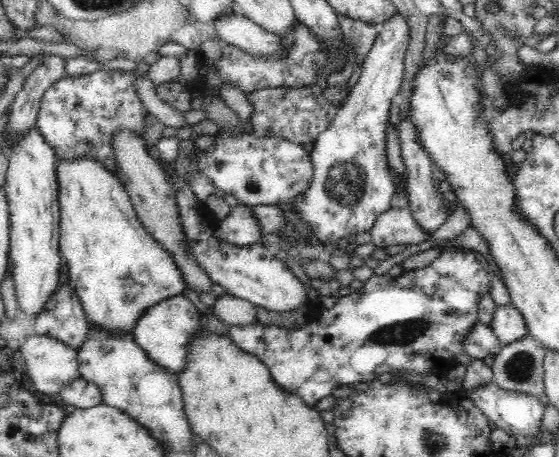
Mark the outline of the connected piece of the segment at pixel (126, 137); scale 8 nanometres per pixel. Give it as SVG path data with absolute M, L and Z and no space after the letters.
M120 131L113 140L113 153L117 168L119 168L119 176L124 183L123 186L126 187L132 208L136 211L136 216L144 229L164 247L164 250L172 255L172 259L175 260L176 267L179 268L180 275L183 276L184 283L188 288L192 288L198 294L211 293L213 282L189 252L187 244L190 241L183 232L181 220L179 220L179 210L177 210L177 199L175 198L176 189L172 187L167 176L164 176L164 171L156 160L146 151L142 137L138 137L132 131Z

